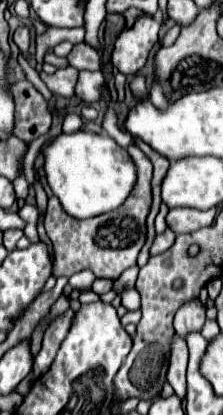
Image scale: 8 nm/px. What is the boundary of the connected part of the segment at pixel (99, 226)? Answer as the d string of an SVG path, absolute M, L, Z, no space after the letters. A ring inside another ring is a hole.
M128 147L128 155L132 157L136 165L136 183L130 191L128 199L114 211L102 213L98 217L90 219L74 219L68 213L64 213L60 201L52 197L48 201L48 211L44 217L46 233L54 245L54 275L66 275L72 277L78 271L90 269L96 277L106 277L116 281L124 269L136 265L138 251L144 245L146 239L146 215L150 211L150 179L152 179L152 163L150 159L138 149Z

